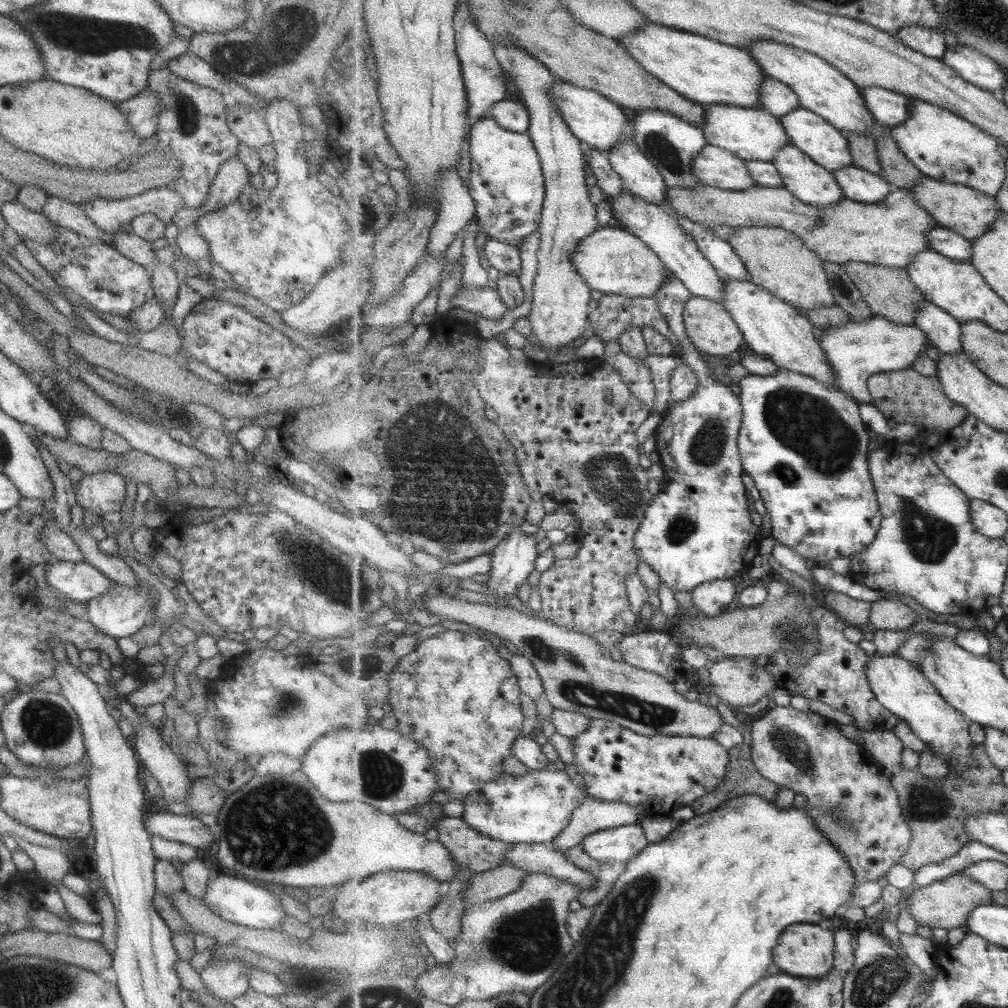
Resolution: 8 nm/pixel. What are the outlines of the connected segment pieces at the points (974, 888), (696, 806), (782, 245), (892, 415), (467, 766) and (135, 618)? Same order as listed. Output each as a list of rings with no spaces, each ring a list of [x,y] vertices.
[[[961,871],[949,878],[935,881],[929,886],[915,889],[907,901],[917,924],[953,930],[953,928],[959,928],[961,924],[967,924],[975,908],[981,904],[993,903],[992,900],[991,891],[986,886],[979,884],[974,878]]]
[[[739,744],[730,751],[729,776],[714,790],[698,798],[691,804],[697,815],[707,815],[718,809],[725,801],[739,795],[758,794],[774,802],[781,792],[781,785],[767,780],[756,767],[752,759],[752,748]]]
[[[742,226],[734,230],[728,241],[745,263],[750,273],[749,279],[769,292],[775,293],[775,296],[795,305],[805,313],[815,307],[830,307],[837,304],[834,292],[831,290],[830,280],[823,268],[825,261],[819,259],[816,252],[807,247],[794,232],[789,232],[784,228]]]
[[[909,367],[908,369],[874,374],[868,382],[870,392],[867,397],[890,420],[897,424],[909,423],[917,429],[941,432],[959,426],[970,412],[962,404],[952,401],[946,395],[940,378],[925,376]]]
[[[446,630],[440,632],[435,637],[420,641],[414,651],[399,659],[394,670],[389,674],[388,684],[390,685],[390,690],[381,699],[381,706],[394,715],[398,721],[397,727],[401,731],[401,734],[408,736],[411,740],[417,742],[419,747],[423,747],[423,749],[429,751],[433,766],[437,768],[434,771],[438,785],[451,799],[464,802],[473,792],[477,792],[482,787],[482,784],[487,783],[489,780],[495,780],[502,776],[502,774],[507,773],[504,769],[504,762],[506,762],[506,758],[514,756],[511,749],[513,749],[516,740],[519,740],[520,736],[522,736],[521,732],[523,732],[523,726],[525,726],[525,716],[523,716],[523,708],[521,708],[522,686],[519,684],[518,676],[513,672],[511,662],[501,658],[497,647],[485,640],[479,632],[471,630]]]
[[[112,581],[115,588],[111,586],[105,594],[91,598],[86,604],[85,618],[89,621],[98,631],[104,632],[107,636],[112,636],[115,639],[129,636],[139,630],[143,626],[145,618],[148,618],[151,612],[151,596],[147,594],[146,590],[140,583],[139,589],[125,588]]]

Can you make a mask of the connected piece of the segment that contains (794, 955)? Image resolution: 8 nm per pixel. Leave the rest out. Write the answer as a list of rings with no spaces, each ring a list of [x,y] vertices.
[[[792,924],[785,929],[779,946],[773,950],[773,962],[782,973],[793,977],[819,978],[827,976],[835,966],[835,929],[828,924]]]

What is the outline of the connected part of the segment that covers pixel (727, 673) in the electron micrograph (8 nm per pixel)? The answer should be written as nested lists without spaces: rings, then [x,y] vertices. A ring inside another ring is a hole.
[[[723,657],[715,666],[709,670],[709,685],[713,693],[717,696],[719,702],[727,700],[731,707],[750,706],[757,702],[759,698],[770,693],[780,685],[772,675],[767,674],[765,666],[759,666],[755,658],[743,657]]]

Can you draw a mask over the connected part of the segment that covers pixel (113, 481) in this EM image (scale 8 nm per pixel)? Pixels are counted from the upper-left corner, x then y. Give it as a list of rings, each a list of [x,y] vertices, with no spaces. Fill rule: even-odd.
[[[119,473],[83,475],[74,490],[74,504],[98,516],[119,511],[125,499],[125,482]]]

